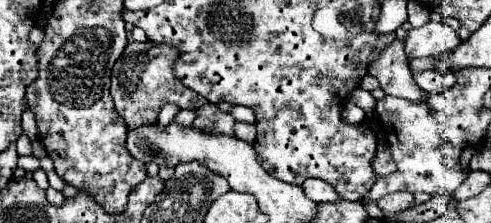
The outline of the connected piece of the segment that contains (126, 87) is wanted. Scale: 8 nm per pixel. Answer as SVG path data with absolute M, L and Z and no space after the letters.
M130 41L124 49L124 53L116 59L112 69L112 85L110 95L114 99L118 115L126 121L128 129L138 129L144 125L154 125L158 121L158 113L166 103L178 105L180 109L198 109L202 103L208 103L202 95L188 89L176 75L174 65L178 61L180 53L162 43L154 41Z

